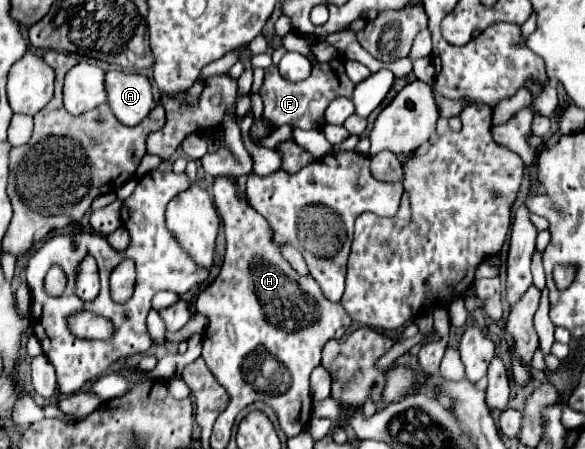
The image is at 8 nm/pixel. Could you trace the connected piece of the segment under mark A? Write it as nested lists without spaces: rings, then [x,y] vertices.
[[[108,71],[108,105],[124,125],[138,125],[154,107],[152,83],[146,75]]]

